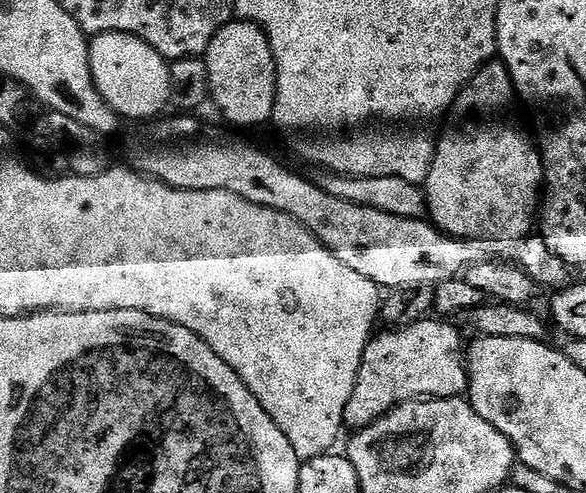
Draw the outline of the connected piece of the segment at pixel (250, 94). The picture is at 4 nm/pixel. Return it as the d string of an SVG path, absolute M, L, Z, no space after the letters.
M232 19L223 25L217 35L209 43L205 54L207 70L209 71L209 97L217 108L223 112L227 121L235 125L263 125L272 120L271 112L275 106L275 92L277 91L277 75L275 74L275 56L267 34L254 21Z

